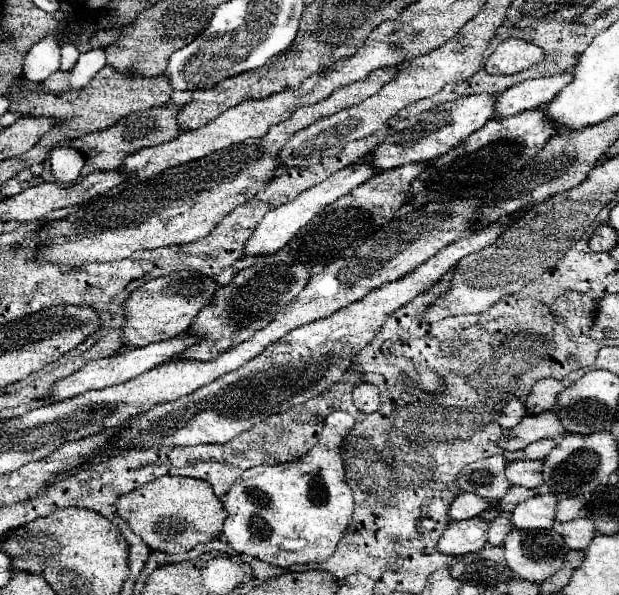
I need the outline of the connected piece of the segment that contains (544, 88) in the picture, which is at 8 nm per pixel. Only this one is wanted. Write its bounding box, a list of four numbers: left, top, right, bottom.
[494,72,574,118]

